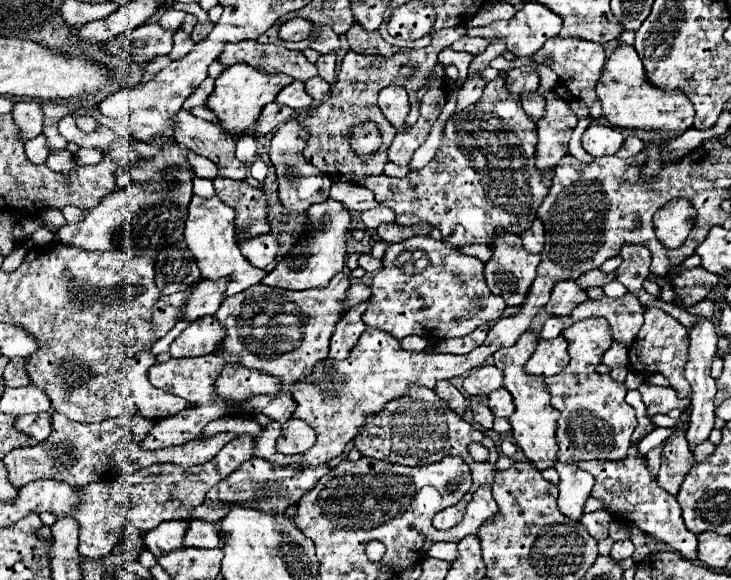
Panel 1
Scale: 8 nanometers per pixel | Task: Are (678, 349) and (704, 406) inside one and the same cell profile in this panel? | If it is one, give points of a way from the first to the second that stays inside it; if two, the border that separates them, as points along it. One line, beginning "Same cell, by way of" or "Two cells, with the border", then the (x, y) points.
Two cells, with the border (689, 332), (689, 360), (687, 363), (687, 368), (684, 372), (686, 380), (688, 380), (692, 387), (692, 395), (689, 397), (689, 399)

